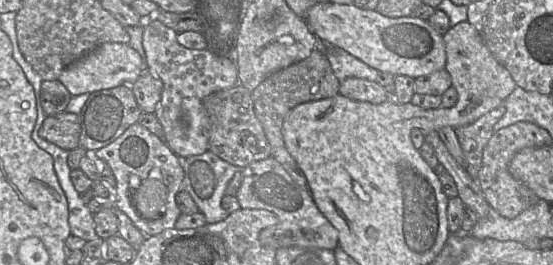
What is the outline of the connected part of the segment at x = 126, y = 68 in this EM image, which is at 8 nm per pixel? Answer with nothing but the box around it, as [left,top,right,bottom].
[58,43,142,96]

